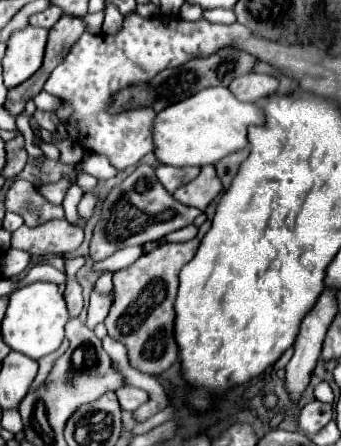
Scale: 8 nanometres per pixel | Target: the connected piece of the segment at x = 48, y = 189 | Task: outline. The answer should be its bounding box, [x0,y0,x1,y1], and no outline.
[41,177,73,203]

